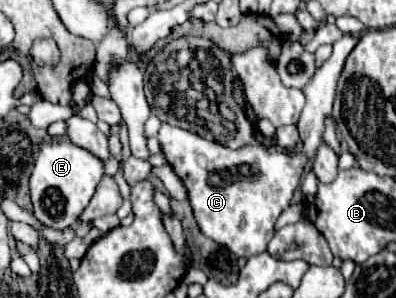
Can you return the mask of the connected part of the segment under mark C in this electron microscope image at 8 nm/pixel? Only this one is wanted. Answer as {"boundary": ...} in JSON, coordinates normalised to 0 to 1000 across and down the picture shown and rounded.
{"boundary":[[[871,114],[861,134],[851,134],[831,201],[795,242],[795,255],[780,268],[780,289],[765,295],[775,342],[750,409],[760,483],[745,497],[745,510],[674,503],[664,483],[624,483],[614,497],[583,503],[477,436],[432,416],[407,423],[396,470],[407,477],[407,503],[422,544],[437,557],[442,584],[472,631],[477,685],[508,779],[548,819],[568,826],[598,866],[634,866],[669,846],[679,805],[689,799],[694,738],[730,691],[775,544],[785,523],[795,523],[811,483],[821,389],[836,383],[841,356],[851,255],[861,255],[861,228],[891,168],[891,148],[902,148],[902,134],[886,114]]]}

